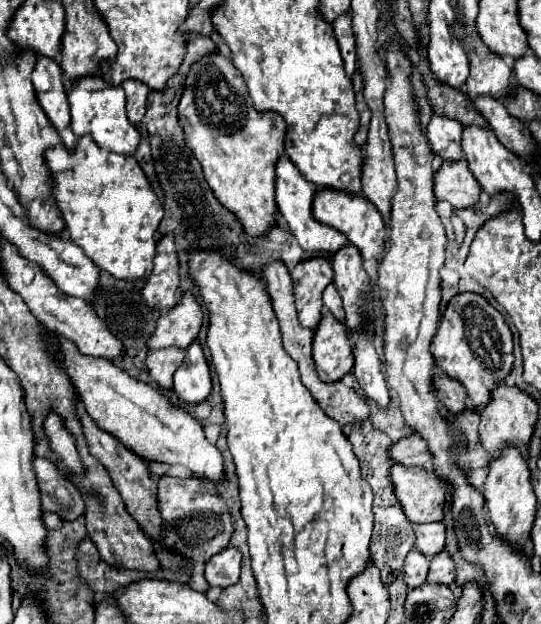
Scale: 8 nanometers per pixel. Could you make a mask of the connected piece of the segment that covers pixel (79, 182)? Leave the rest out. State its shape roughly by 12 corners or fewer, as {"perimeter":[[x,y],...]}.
{"perimeter":[[46,151],[70,239],[148,279],[164,209],[134,157]]}

